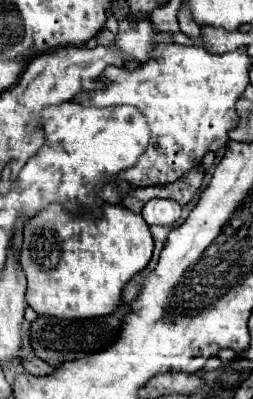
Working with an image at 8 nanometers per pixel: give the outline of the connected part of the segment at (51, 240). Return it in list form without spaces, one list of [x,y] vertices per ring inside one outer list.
[[[50,204],[24,226],[24,244],[20,264],[28,280],[26,302],[40,316],[56,316],[62,320],[82,320],[112,314],[122,302],[124,286],[142,272],[152,258],[150,228],[140,214],[124,208],[122,204],[104,204],[102,218],[70,216],[58,204]]]

